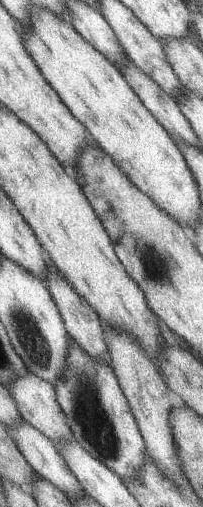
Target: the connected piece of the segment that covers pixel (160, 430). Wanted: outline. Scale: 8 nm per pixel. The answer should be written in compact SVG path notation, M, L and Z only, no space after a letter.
M104 326L104 339L109 351L110 365L117 377L121 390L129 403L129 408L135 417L141 436L144 438L146 454L156 462L156 465L182 489L187 480L181 470L176 444L173 442L172 430L169 424L169 415L173 407L184 405L179 395L176 395L165 382L164 376L155 361L142 349L141 345L125 331Z

